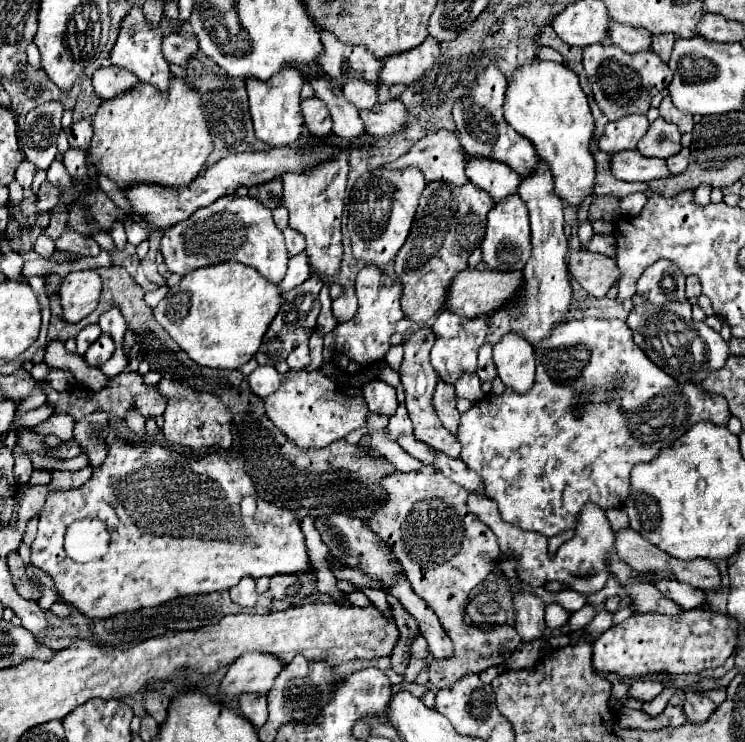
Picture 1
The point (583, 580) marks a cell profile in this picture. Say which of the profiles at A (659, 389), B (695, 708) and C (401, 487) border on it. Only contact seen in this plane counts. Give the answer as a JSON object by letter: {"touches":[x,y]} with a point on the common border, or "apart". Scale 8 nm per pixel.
{"A":{"touches":[512,522]},"B":"apart","C":{"touches":[484,523]}}

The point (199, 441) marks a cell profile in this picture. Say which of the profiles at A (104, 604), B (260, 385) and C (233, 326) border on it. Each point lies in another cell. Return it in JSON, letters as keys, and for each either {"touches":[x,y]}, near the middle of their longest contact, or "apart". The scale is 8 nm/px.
{"A":{"touches":[215,450]},"B":"apart","C":"apart"}

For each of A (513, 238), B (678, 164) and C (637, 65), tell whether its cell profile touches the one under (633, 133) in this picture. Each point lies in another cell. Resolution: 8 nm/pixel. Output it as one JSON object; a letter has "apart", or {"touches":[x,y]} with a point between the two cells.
{"A":"apart","B":"apart","C":{"touches":[627,116]}}

